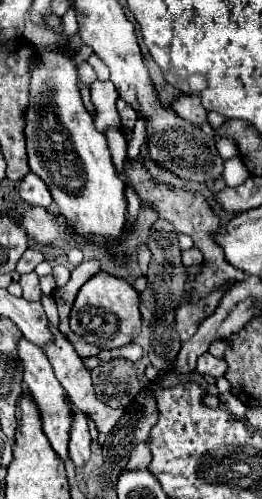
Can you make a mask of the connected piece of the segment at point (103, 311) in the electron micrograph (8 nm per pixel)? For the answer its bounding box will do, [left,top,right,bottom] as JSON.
[69,271,141,351]

